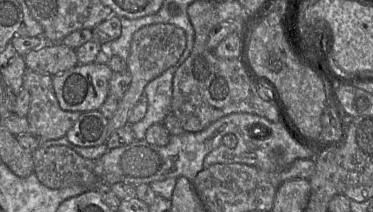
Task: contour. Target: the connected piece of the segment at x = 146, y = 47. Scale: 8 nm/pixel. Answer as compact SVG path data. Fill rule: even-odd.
M151 24L142 27L133 35L130 54L125 60L131 75L129 88L119 101L118 109L108 124L109 136L116 129L128 124L128 116L144 94L146 85L171 67L178 67L178 61L186 48L186 34L183 29L173 24Z

